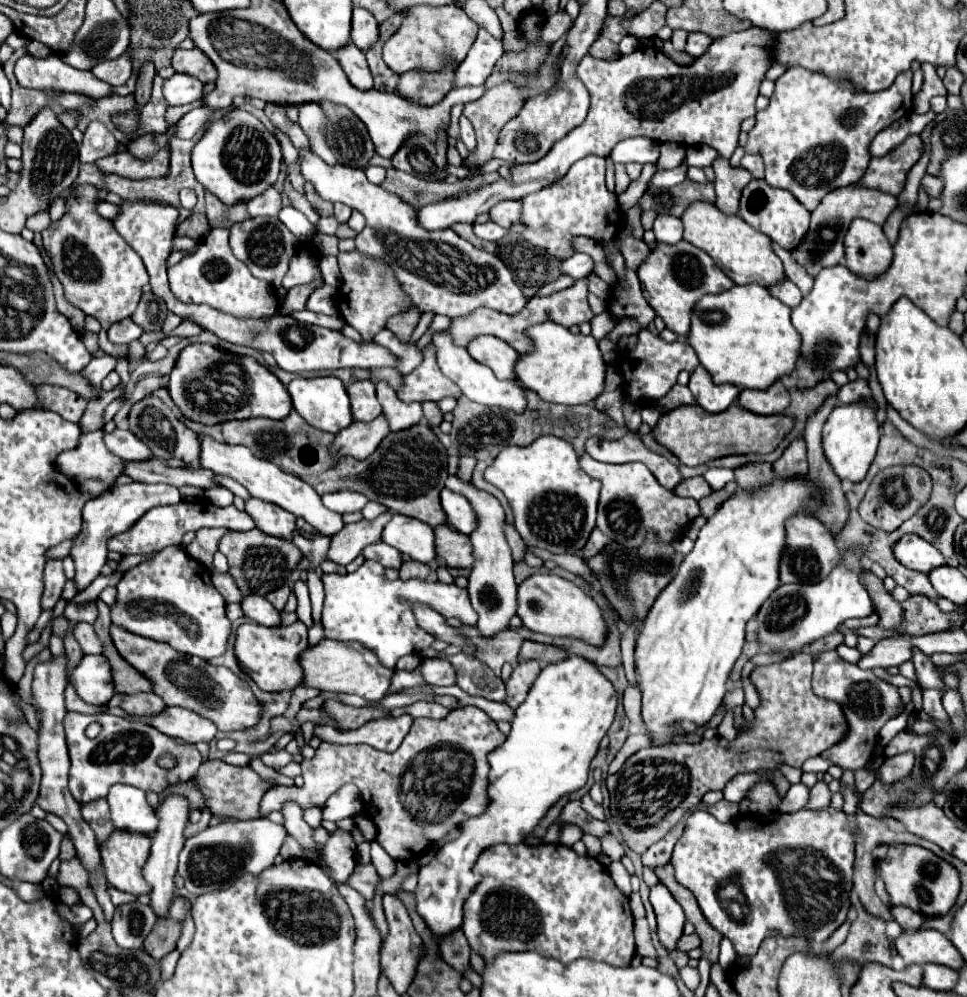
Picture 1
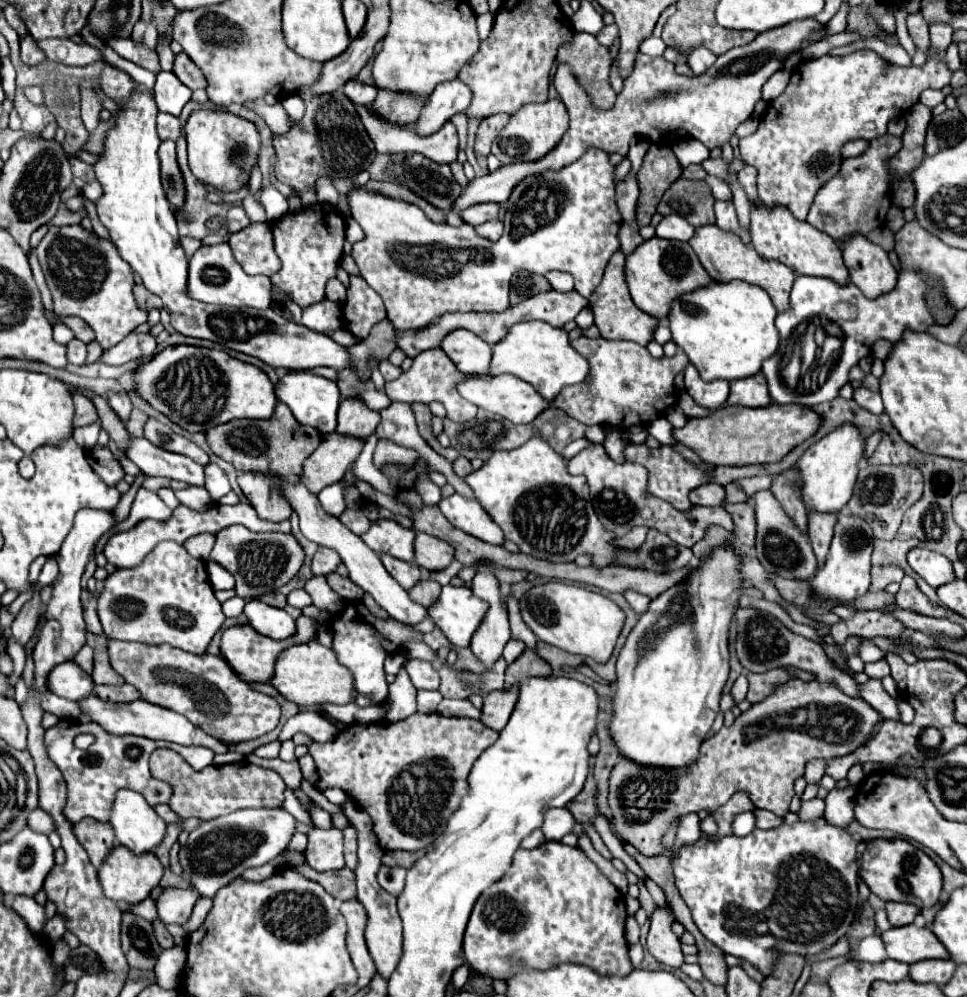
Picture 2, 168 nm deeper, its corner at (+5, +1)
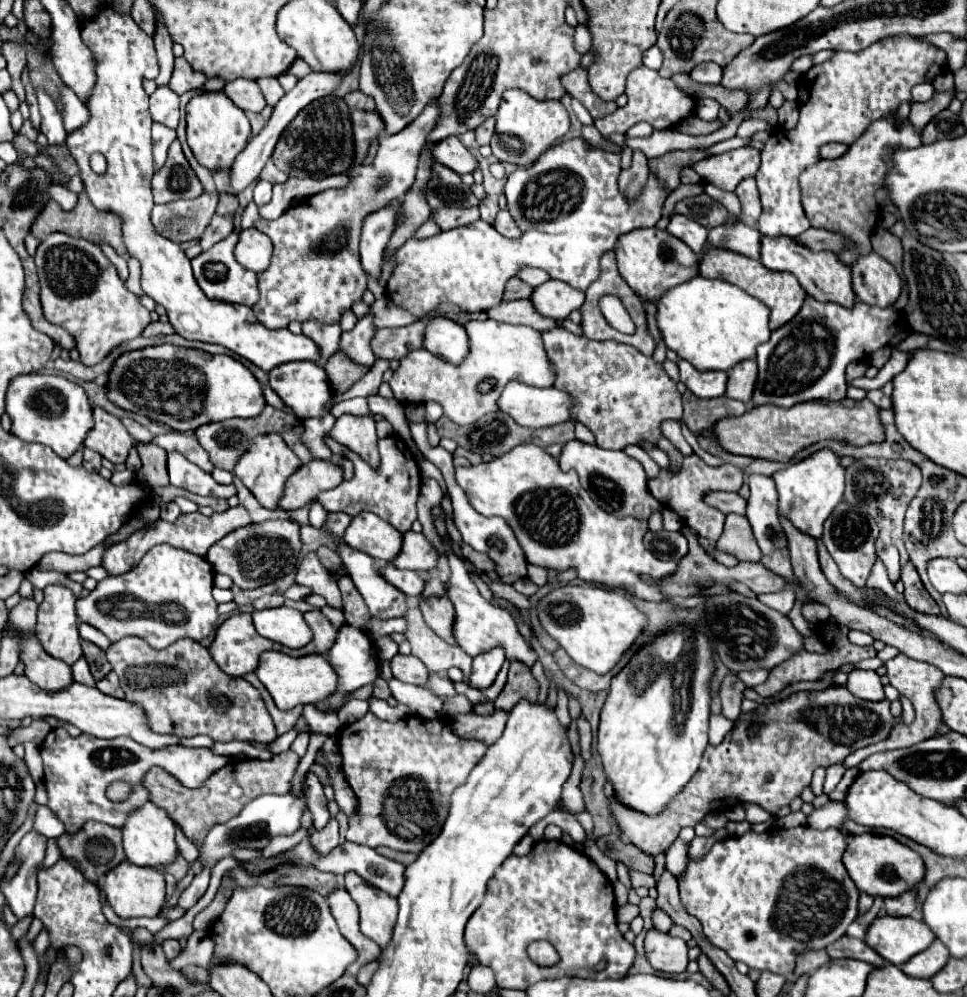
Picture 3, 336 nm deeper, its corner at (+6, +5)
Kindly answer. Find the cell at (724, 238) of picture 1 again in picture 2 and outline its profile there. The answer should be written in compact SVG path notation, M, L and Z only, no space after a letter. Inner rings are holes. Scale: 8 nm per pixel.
M703 225L697 227L695 237L689 241L689 245L693 247L693 251L697 253L701 265L705 267L705 271L715 279L715 281L733 281L733 279L741 279L745 283L757 285L761 289L765 289L775 305L775 309L779 313L789 309L789 293L795 281L793 271L779 263L779 261L765 261L757 255L757 251L753 249L753 245L745 245L737 235L733 233L725 233L721 231L717 225Z

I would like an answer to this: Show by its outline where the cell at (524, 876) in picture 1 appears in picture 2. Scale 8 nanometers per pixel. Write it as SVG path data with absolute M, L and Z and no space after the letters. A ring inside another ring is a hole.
M549 841L531 851L517 849L503 879L483 891L469 917L463 951L467 963L477 973L487 973L501 981L515 975L519 967L543 971L563 963L587 965L595 969L595 973L625 977L627 971L633 969L623 933L625 919L626 905L619 889L597 869L597 865L579 847Z

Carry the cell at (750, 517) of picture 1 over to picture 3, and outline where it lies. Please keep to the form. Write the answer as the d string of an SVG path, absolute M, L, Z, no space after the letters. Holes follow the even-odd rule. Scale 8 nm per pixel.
M674 623L656 635L652 643L640 647L628 665L612 677L612 687L600 713L598 751L602 755L608 783L624 805L642 813L660 813L696 773L708 745L710 681L714 671L716 665L710 637L702 627L692 623Z

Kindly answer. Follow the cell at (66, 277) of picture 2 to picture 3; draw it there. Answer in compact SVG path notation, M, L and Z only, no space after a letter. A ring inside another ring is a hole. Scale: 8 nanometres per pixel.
M56 231L56 233L50 233L38 245L34 261L38 267L38 277L42 287L40 301L42 301L44 317L56 325L62 325L64 329L68 329L68 333L74 335L84 365L100 363L114 347L130 339L136 339L142 333L142 329L150 323L150 311L140 303L138 295L126 289L116 267L108 261L108 257L102 253L102 249L96 243Z

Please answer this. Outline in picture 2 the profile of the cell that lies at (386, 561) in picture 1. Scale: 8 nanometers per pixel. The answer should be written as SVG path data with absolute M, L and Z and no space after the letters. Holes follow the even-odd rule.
M381 555L381 563L385 565L385 569L389 571L389 575L403 587L403 589L411 589L411 585L415 585L415 581L423 579L423 573L419 567L399 561L395 557L389 555Z

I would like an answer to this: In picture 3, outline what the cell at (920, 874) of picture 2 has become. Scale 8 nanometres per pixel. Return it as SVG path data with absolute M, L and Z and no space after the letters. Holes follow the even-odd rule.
M864 833L852 837L842 861L856 887L872 897L900 897L910 889L914 891L926 875L926 865L922 857L908 845L886 835Z

